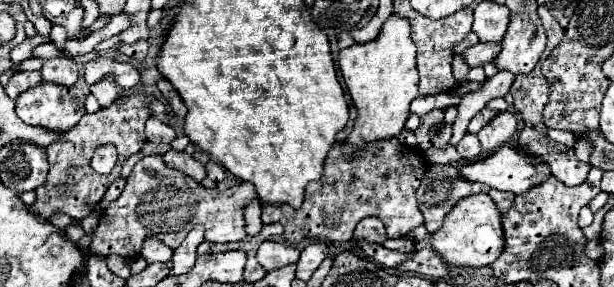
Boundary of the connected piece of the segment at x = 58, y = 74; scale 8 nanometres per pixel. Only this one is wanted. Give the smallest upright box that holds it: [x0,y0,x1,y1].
[41,57,79,87]

